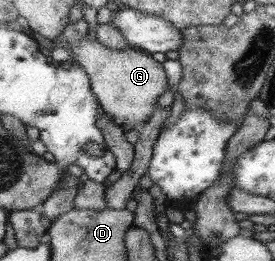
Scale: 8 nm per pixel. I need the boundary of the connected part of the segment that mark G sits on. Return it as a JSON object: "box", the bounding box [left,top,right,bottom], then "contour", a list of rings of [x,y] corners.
{"box":[52,33,167,132],"contour":[[[62,33],[57,34],[52,43],[54,47],[61,45],[71,51],[75,62],[89,75],[91,91],[101,108],[125,132],[143,127],[145,120],[149,120],[149,116],[158,106],[159,96],[167,91],[167,75],[163,64],[155,61],[151,54],[143,50],[130,46],[115,50],[101,44],[97,38],[92,39],[88,33],[75,43],[67,42]]]}

